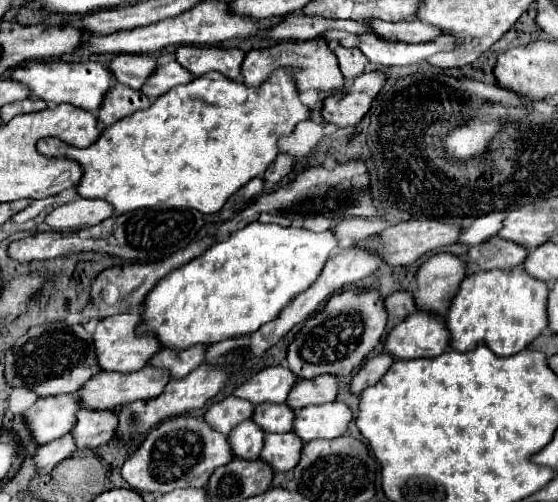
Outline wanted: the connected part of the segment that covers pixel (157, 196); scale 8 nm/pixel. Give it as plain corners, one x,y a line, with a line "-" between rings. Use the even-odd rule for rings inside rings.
275,70
257,88
247,88
239,82
227,82
223,74
207,72
199,78
193,78
185,86
175,86
167,94
159,96
149,108
137,110
131,116
125,116
123,120
105,128
101,136
87,148
67,146
59,138
43,138
37,142
37,150
43,156
75,160
83,170
75,192
81,198
107,200
115,214
159,204
173,208
195,208
197,212
213,214
221,210
231,194
267,170
267,166
279,154
277,138
291,134
295,124
307,118
309,108
301,104
289,70

